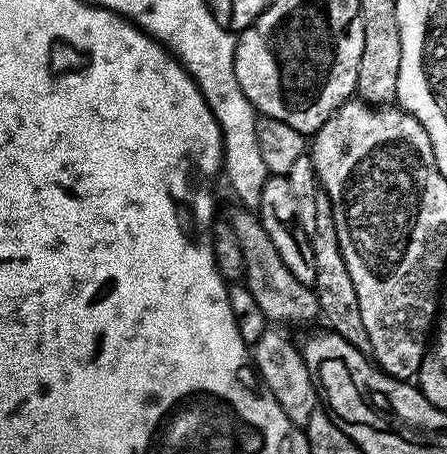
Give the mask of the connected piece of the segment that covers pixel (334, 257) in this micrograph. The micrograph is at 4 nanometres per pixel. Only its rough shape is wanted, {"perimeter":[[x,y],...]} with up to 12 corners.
{"perimeter":[[315,194],[311,239],[320,315],[368,349],[331,198]]}

